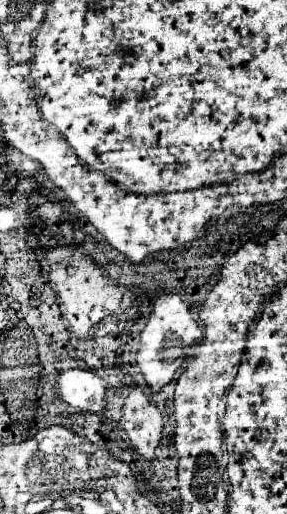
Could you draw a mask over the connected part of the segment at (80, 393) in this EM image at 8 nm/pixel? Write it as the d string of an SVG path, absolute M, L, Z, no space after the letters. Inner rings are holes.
M67 369L55 379L57 399L69 403L75 409L93 413L101 413L105 407L105 387L105 381L99 379L91 369ZM93 393L99 395L99 399L91 399Z

